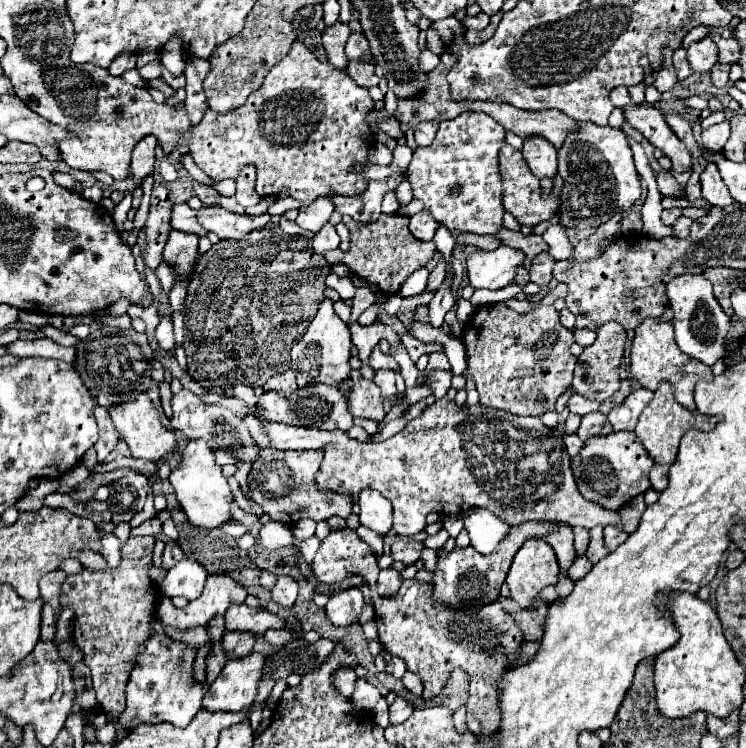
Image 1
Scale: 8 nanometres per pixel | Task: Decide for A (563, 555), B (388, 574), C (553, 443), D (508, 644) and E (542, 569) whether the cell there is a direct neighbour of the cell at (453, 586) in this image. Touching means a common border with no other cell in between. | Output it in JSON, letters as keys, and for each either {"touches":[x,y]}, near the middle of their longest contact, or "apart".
{"A":{"touches":[550,533]},"B":"apart","C":{"touches":[535,520]},"D":{"touches":[454,608]},"E":{"touches":[518,550]}}

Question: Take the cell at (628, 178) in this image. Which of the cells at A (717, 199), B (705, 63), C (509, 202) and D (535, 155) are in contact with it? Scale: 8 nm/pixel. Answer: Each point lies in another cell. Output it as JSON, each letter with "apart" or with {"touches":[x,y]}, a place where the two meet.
{"A":"apart","B":"apart","C":{"touches":[560,203]},"D":{"touches":[556,161]}}

